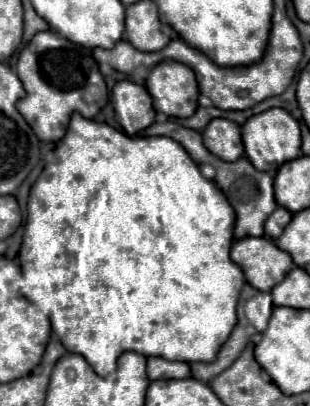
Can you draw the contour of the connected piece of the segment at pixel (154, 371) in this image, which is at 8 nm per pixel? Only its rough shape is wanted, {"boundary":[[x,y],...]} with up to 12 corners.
{"boundary":[[147,357],[147,377],[185,379],[191,367],[183,361]]}

